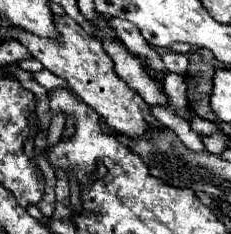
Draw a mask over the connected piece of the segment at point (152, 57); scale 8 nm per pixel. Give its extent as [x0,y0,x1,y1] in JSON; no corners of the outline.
[109,18,169,74]

